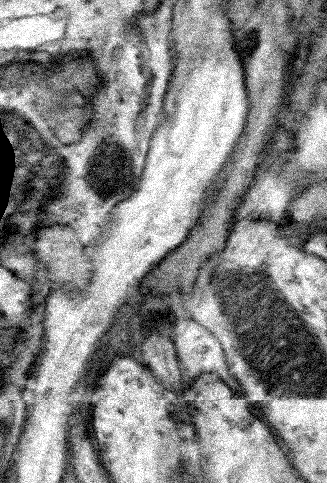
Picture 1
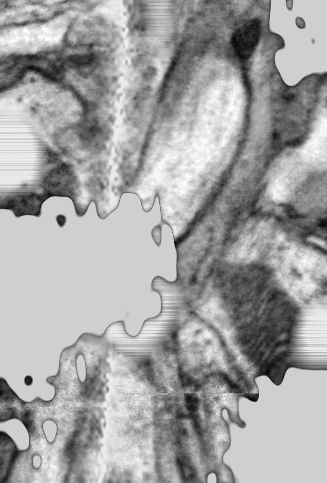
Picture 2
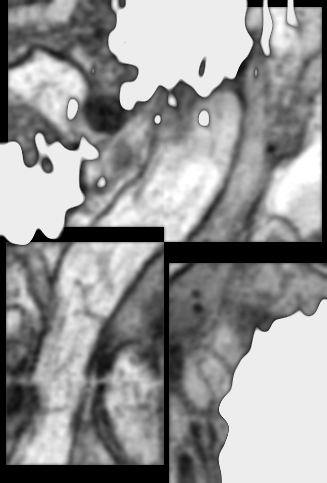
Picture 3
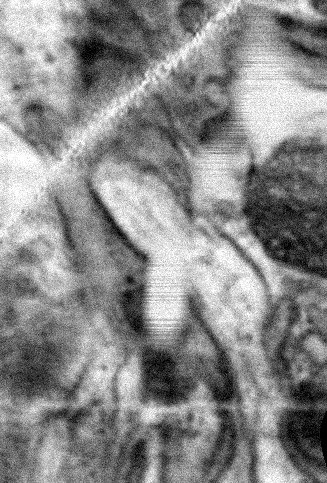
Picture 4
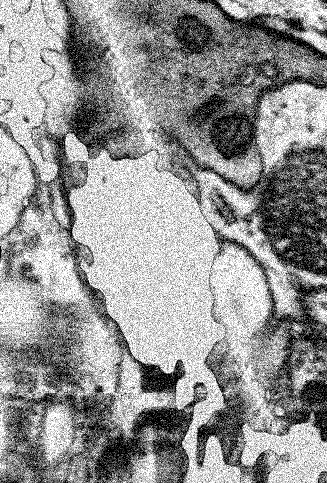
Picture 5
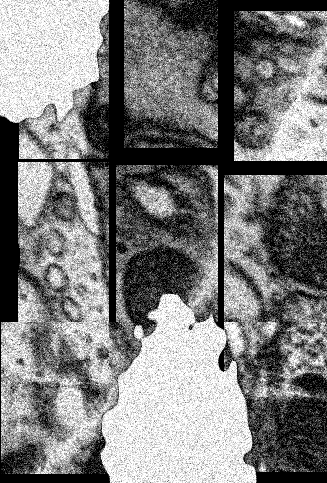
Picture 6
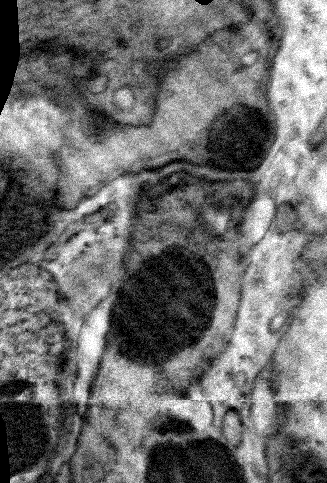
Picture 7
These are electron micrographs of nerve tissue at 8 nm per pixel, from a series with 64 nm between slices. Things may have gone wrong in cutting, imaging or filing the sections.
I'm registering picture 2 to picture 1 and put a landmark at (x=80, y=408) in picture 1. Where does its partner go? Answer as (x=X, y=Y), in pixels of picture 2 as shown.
(x=82, y=415)

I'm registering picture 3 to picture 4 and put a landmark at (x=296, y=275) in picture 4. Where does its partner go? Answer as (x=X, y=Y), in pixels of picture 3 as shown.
(x=29, y=250)

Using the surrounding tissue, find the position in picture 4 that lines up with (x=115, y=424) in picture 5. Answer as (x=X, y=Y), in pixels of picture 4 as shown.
(x=112, y=438)

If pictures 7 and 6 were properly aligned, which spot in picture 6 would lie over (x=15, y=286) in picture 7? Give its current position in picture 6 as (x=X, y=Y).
(x=311, y=307)

